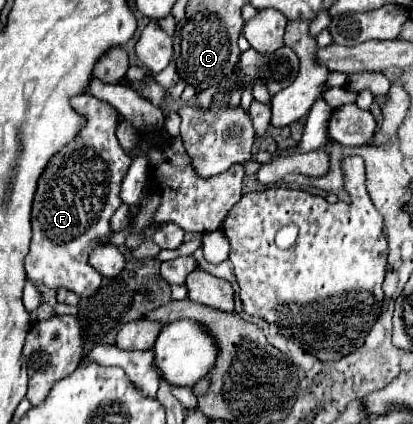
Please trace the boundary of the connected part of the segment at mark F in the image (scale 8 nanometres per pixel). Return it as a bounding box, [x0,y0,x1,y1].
[25,94,131,298]

